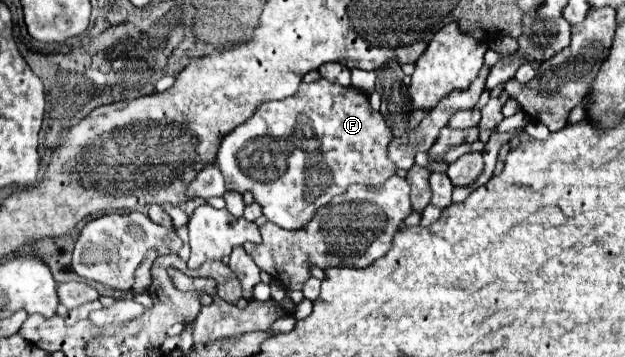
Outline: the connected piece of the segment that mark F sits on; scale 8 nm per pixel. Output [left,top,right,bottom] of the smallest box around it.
[216,79,396,229]

